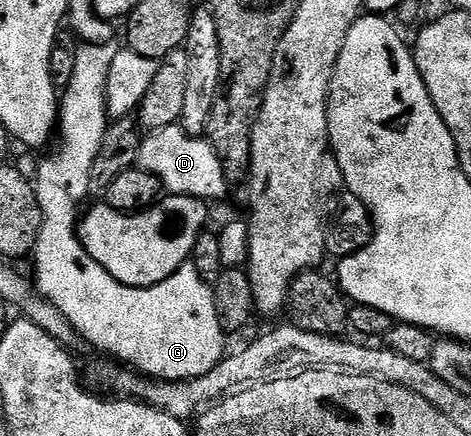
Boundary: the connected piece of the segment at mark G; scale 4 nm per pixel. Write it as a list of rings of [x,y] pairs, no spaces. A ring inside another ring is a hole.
[[[117,40],[103,45],[81,46],[82,50],[74,57],[74,66],[70,69],[70,82],[60,93],[58,107],[58,124],[56,126],[56,145],[58,150],[50,158],[39,160],[38,176],[33,182],[34,193],[38,196],[38,206],[42,212],[42,226],[38,241],[34,245],[33,280],[37,292],[50,301],[64,319],[80,334],[87,346],[99,349],[102,353],[111,353],[115,362],[129,367],[151,379],[189,379],[208,375],[216,363],[220,363],[227,352],[227,338],[220,327],[220,319],[216,319],[216,303],[213,288],[194,269],[185,263],[170,277],[159,285],[146,288],[134,288],[121,285],[108,271],[90,258],[85,247],[79,241],[76,226],[80,213],[74,210],[78,197],[70,193],[70,173],[87,175],[92,170],[101,141],[105,137],[108,126],[106,111],[106,79],[112,61],[116,58],[120,45]]]

